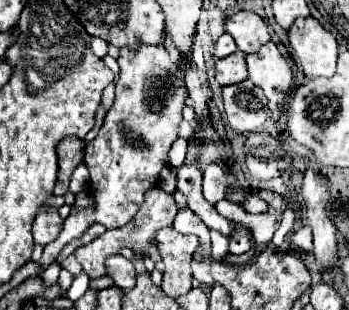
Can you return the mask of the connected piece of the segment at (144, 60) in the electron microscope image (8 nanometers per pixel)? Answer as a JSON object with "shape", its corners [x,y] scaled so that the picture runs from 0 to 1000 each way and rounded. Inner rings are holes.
{"shape":[[[398,126],[393,152],[347,152],[341,171],[341,261],[330,287],[330,326],[301,371],[284,435],[244,481],[244,532],[261,558],[261,629],[272,661],[249,674],[203,674],[186,706],[175,758],[140,784],[123,810],[117,848],[135,861],[209,771],[244,758],[266,719],[289,719],[312,739],[352,732],[398,681],[415,623],[456,590],[456,565],[484,532],[484,481],[513,442],[519,358],[542,294],[513,261],[513,216],[490,197],[461,139],[427,145]]]}

